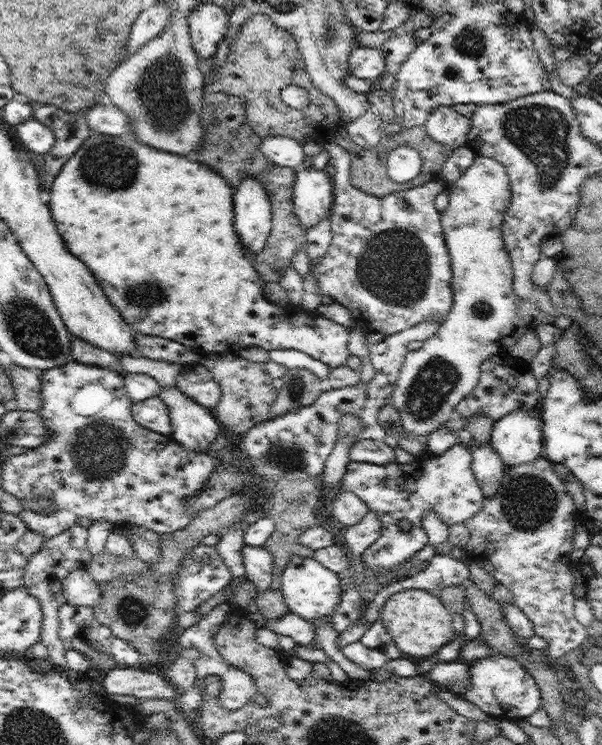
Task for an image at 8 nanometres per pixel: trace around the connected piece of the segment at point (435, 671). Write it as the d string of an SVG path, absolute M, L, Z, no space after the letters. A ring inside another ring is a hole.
M462 660L435 664L426 676L444 690L461 698L469 686L469 666Z

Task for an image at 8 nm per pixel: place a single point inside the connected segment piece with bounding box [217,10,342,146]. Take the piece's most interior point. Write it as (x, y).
(263, 59)

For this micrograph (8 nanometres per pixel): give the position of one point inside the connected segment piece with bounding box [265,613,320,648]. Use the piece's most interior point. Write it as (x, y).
(302, 631)

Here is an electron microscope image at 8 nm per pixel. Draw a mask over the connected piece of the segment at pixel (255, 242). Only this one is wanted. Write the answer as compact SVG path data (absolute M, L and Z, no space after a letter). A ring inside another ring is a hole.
M246 175L234 192L236 228L254 257L261 252L271 233L271 201L266 188L254 175Z

